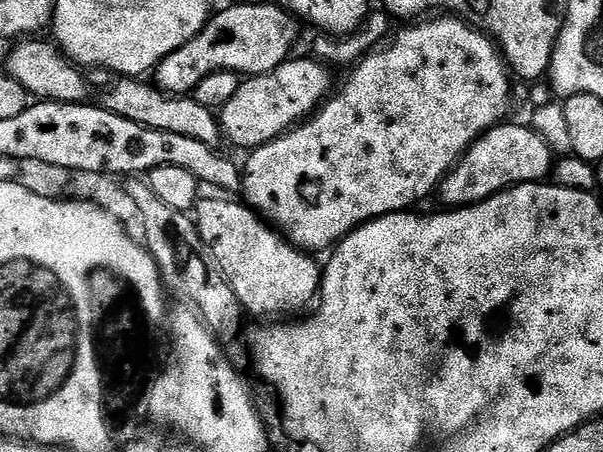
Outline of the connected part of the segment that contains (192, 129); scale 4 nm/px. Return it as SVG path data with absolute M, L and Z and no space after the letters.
M123 77L116 81L119 82L101 100L102 108L113 115L121 115L121 119L133 119L133 123L141 123L157 131L173 131L173 135L185 135L189 139L197 139L197 143L216 147L224 144L223 127L219 123L216 110L206 109L201 103L197 103L193 95L165 93L158 85L146 85L146 80L134 77Z

